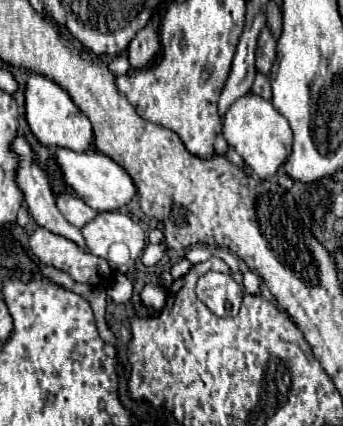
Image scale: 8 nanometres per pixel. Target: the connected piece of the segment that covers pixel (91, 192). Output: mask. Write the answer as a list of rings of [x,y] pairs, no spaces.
[[[56,148],[56,162],[62,170],[64,182],[94,210],[112,212],[126,206],[136,196],[136,186],[128,172],[114,160],[100,152],[74,152],[68,148]]]

